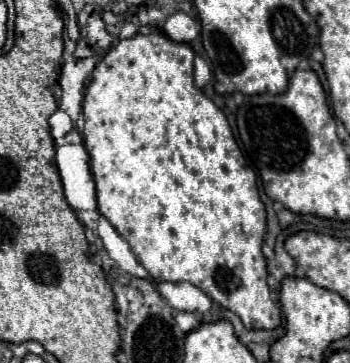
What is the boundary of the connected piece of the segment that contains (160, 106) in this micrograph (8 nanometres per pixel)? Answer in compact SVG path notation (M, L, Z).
M163 31L153 33L137 33L131 39L117 41L107 55L95 65L89 85L85 87L83 97L83 145L89 153L89 165L95 181L97 191L97 209L99 213L119 231L119 235L129 243L133 255L137 261L149 271L151 277L159 277L163 281L187 281L195 287L199 287L203 293L207 293L215 303L231 309L237 313L247 325L247 329L275 329L281 325L281 309L275 301L271 301L271 291L267 287L267 265L265 257L261 253L261 243L265 235L265 205L259 199L257 191L257 177L255 171L245 167L245 157L239 151L231 127L221 113L221 109L205 97L197 87L193 85L193 51L187 43L171 41Z

